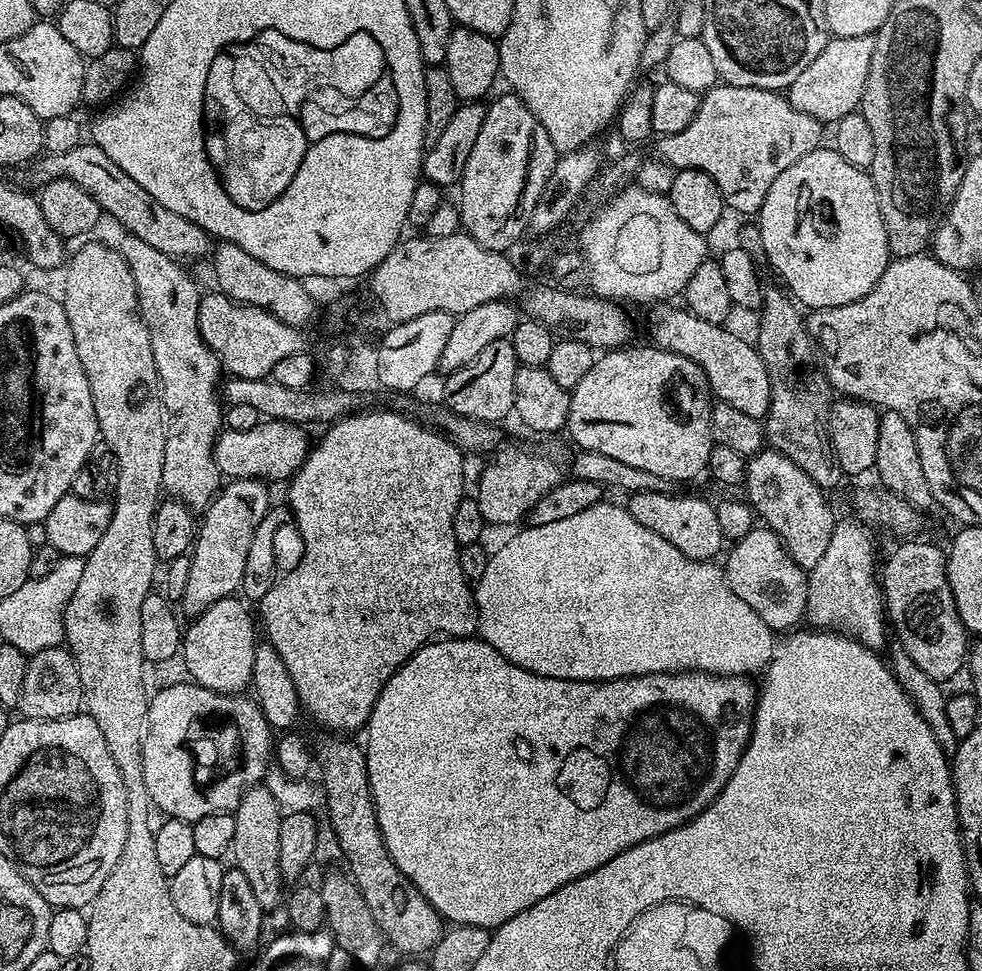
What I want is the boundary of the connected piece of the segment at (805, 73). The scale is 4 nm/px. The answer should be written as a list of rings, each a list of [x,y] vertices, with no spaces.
[[[875,35],[829,39],[822,54],[818,54],[818,58],[814,58],[814,62],[810,62],[810,66],[806,66],[806,70],[802,70],[802,74],[798,74],[798,78],[794,78],[787,88],[790,106],[828,126],[846,118],[846,114],[857,111],[866,90],[866,74],[870,74],[870,58],[874,58],[875,41]]]

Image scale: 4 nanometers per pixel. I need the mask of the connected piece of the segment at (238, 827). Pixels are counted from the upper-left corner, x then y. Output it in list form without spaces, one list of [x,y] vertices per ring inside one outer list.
[[[259,784],[247,791],[235,812],[234,842],[230,853],[231,863],[242,874],[246,874],[254,894],[258,898],[258,906],[266,910],[281,907],[282,897],[286,892],[286,881],[280,872],[278,862],[279,831],[281,830],[281,812],[274,796]]]

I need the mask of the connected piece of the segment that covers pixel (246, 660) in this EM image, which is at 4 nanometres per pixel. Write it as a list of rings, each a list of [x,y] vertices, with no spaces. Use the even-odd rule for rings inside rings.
[[[236,596],[214,602],[207,610],[191,621],[182,632],[182,660],[191,679],[215,692],[240,694],[252,683],[255,650],[258,645],[258,624],[248,613],[249,605]]]

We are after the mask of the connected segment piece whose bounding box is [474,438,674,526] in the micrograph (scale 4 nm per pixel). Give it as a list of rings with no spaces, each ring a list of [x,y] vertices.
[[[536,438],[533,444],[508,444],[497,447],[491,453],[488,465],[480,472],[480,485],[474,492],[478,502],[478,510],[482,510],[485,525],[516,524],[531,513],[533,506],[550,490],[569,479],[570,473],[577,480],[598,482],[605,489],[621,488],[624,494],[642,492],[672,492],[673,481],[658,478],[658,474],[650,474],[650,470],[637,470],[634,466],[626,466],[626,462],[617,462],[607,454],[577,451],[572,460],[573,449],[560,441],[560,438]]]

